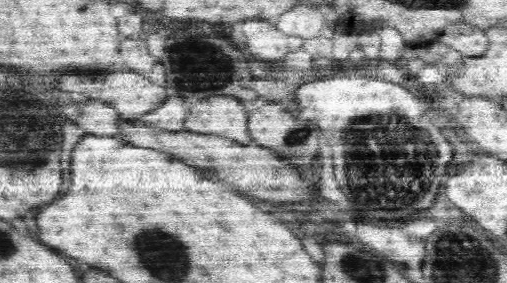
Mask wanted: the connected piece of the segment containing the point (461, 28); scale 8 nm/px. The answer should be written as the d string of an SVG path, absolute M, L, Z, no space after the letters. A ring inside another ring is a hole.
M465 20L444 26L438 40L469 57L481 56L488 47L488 38L485 38L484 31L470 28Z

